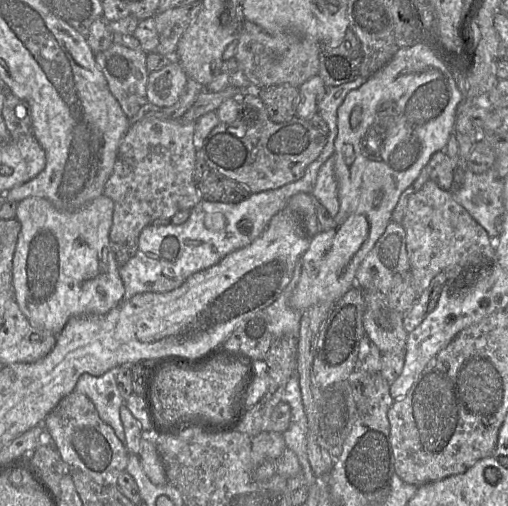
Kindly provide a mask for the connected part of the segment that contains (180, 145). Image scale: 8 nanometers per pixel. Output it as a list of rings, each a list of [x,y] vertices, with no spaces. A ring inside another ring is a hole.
[[[150,117],[131,124],[123,138],[113,171],[104,187],[104,195],[114,202],[113,223],[109,233],[112,246],[123,246],[138,240],[142,230],[156,219],[171,219],[178,211],[191,210],[203,199],[193,175],[198,148],[194,144],[195,123],[180,119],[162,120]]]

